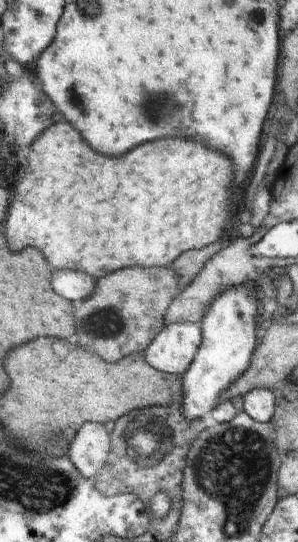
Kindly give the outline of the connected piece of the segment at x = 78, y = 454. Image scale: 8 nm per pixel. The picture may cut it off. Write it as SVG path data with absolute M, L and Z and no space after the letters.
M87 422L70 443L68 458L83 477L93 480L104 468L111 447L110 433L105 431L105 425Z

